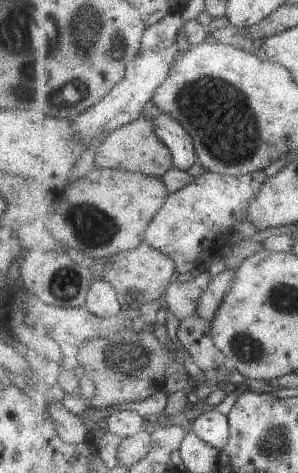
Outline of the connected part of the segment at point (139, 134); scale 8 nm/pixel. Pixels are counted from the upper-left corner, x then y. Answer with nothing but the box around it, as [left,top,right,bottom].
[95,117,174,177]

